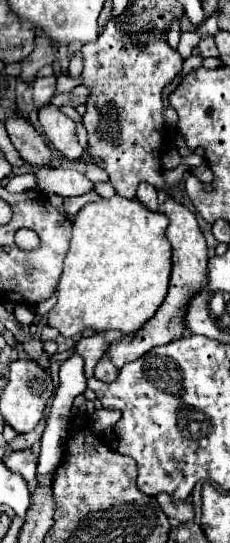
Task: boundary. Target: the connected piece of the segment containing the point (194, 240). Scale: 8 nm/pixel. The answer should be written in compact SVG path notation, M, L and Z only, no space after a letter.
M168 199L162 205L164 215L170 219L166 237L172 243L172 277L170 277L170 289L168 295L164 299L164 303L160 305L160 309L156 311L156 315L146 321L136 333L128 333L124 335L120 341L110 343L108 355L112 359L112 363L116 367L122 367L128 361L134 361L138 357L142 357L146 351L150 351L152 347L158 345L166 345L170 341L176 341L178 337L184 337L186 329L186 305L192 301L192 297L196 293L200 293L206 287L206 267L208 267L208 251L206 251L206 239L200 233L198 221L194 217L194 213L190 209L186 209L184 205L176 203L174 199Z

